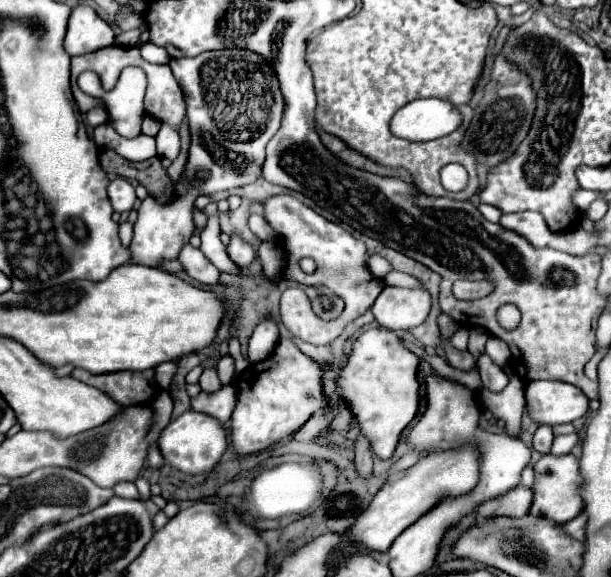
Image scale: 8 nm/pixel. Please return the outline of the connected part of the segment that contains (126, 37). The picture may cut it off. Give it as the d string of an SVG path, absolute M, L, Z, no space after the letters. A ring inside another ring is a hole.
M140 28L122 32L122 34L116 38L116 44L118 44L118 46L138 46L138 38L140 38L140 34L142 34Z

